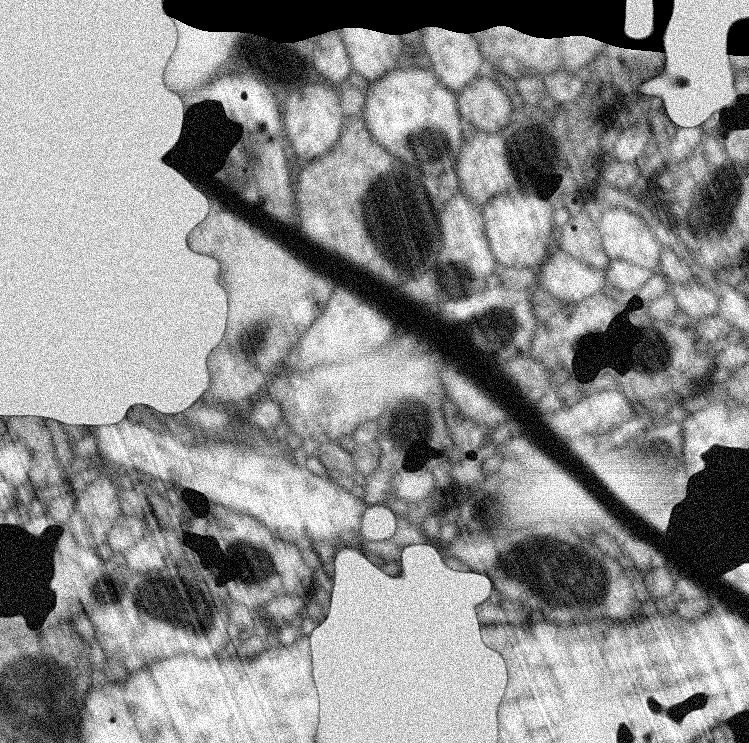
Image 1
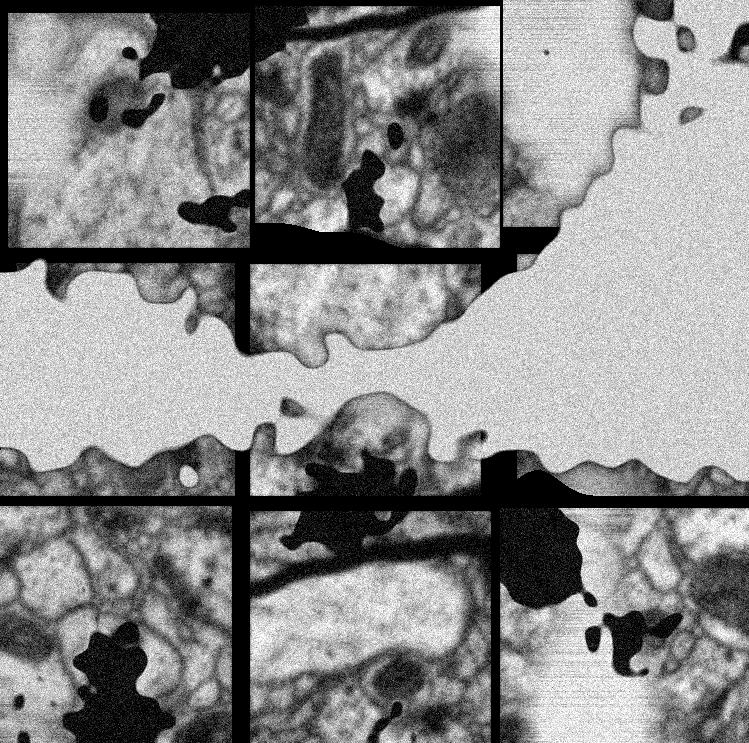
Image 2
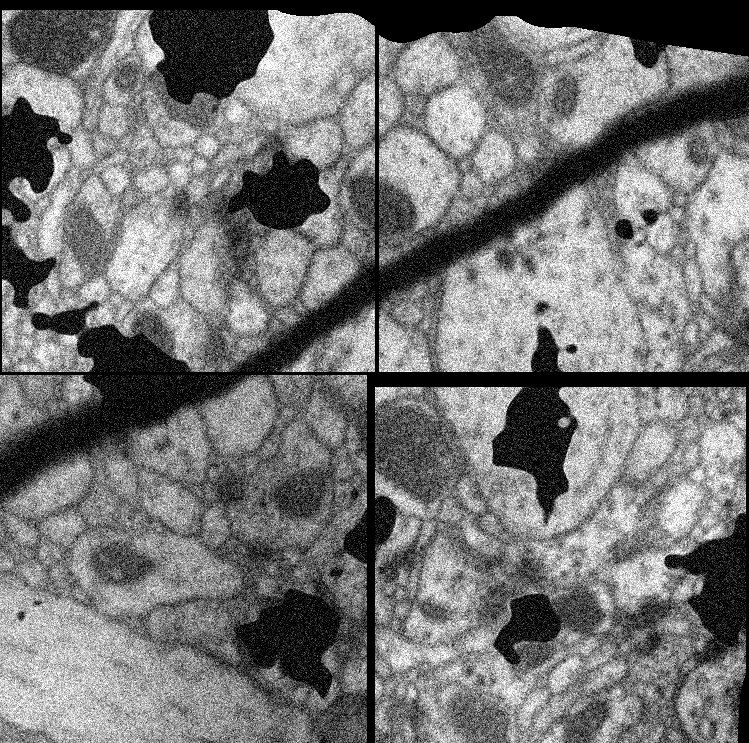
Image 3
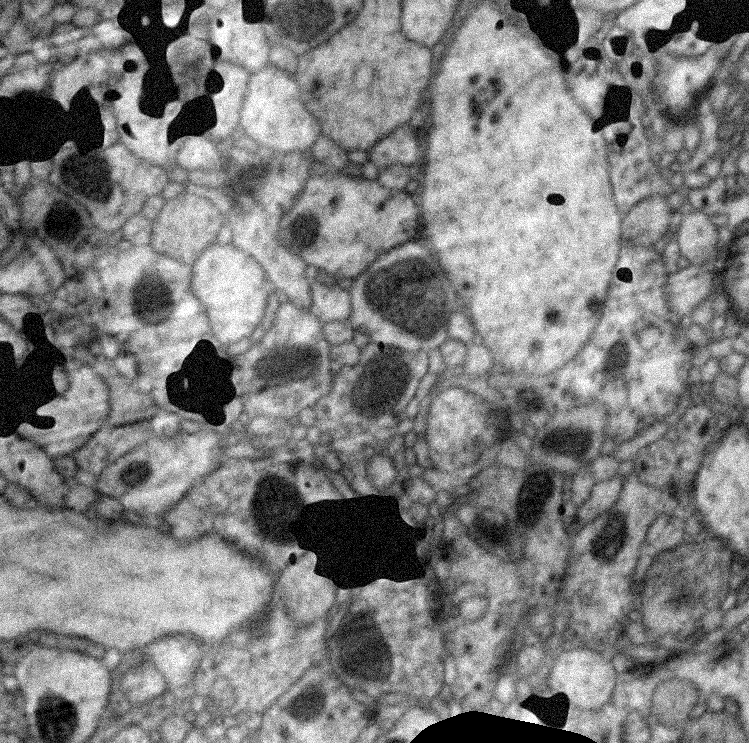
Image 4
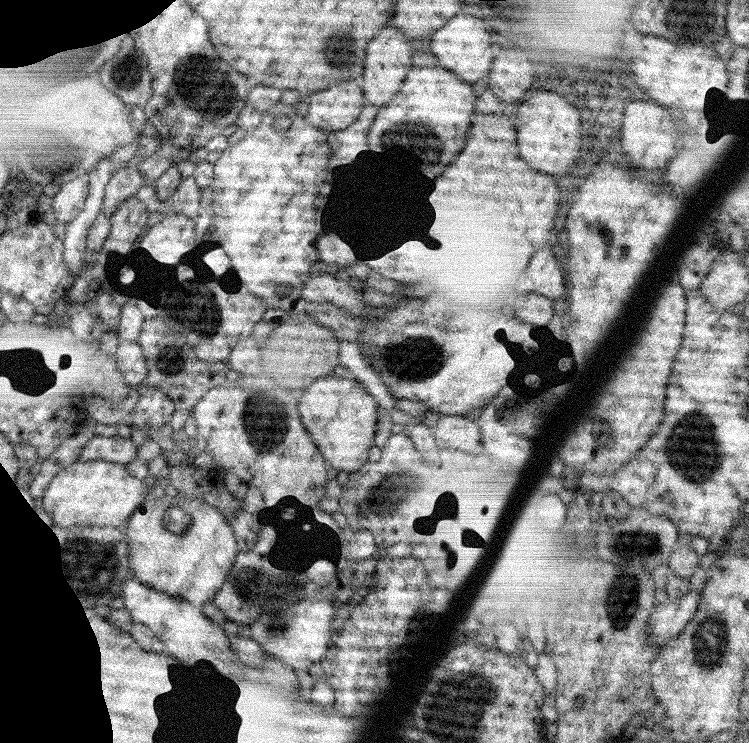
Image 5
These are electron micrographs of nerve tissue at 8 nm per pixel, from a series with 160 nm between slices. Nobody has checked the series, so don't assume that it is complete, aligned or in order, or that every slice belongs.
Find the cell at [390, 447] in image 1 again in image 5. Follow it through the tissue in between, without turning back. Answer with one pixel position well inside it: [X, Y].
[403, 497]

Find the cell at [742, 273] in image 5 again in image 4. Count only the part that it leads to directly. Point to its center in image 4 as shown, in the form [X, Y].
[647, 221]

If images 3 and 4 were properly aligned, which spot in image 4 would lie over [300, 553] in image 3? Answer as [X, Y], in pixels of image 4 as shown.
[309, 416]

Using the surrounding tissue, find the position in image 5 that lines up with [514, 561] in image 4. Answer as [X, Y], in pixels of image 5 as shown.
[611, 655]

